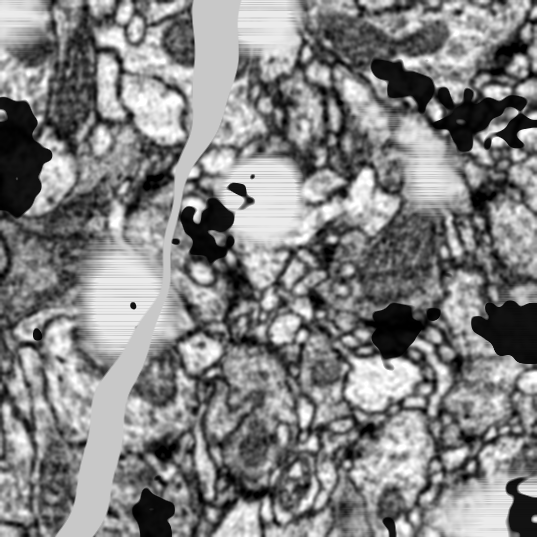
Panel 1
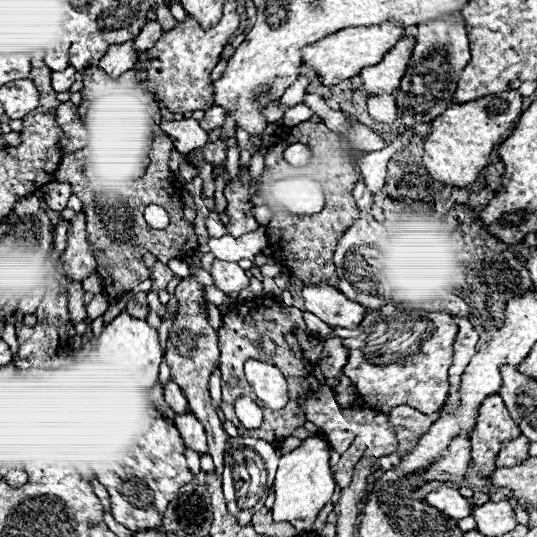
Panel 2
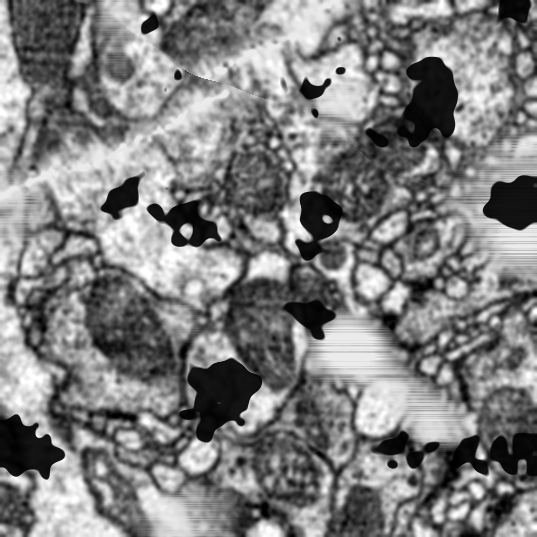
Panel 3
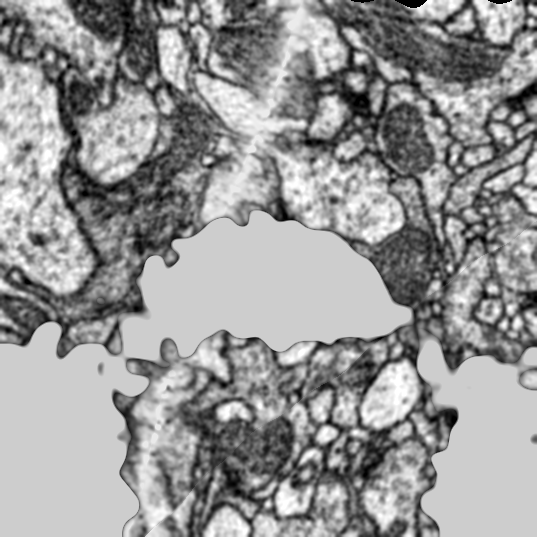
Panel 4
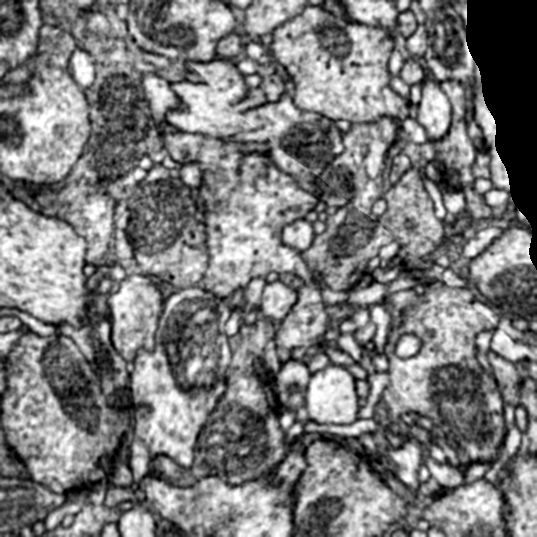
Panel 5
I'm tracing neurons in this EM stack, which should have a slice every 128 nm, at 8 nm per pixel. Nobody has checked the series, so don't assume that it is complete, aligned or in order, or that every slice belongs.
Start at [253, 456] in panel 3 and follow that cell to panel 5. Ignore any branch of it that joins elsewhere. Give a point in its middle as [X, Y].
[210, 514]

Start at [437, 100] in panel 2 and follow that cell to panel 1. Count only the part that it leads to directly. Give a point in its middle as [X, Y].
[73, 99]

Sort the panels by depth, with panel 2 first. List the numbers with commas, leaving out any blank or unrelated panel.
2, 1, 4, 5, 3

